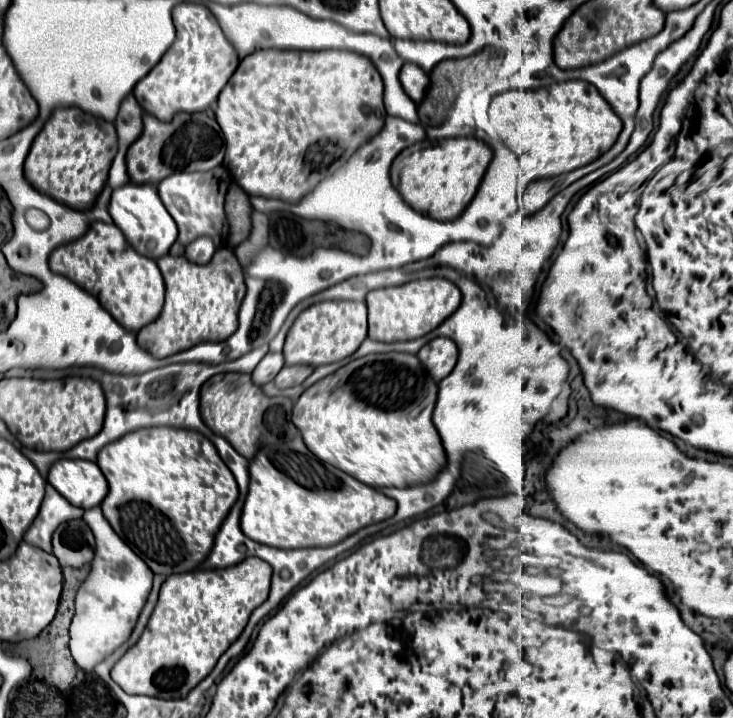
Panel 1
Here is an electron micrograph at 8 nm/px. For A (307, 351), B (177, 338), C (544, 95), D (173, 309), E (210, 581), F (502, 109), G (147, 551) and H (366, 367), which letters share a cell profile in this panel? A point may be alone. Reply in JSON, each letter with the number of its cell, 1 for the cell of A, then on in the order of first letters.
{"A":1,"B":2,"C":3,"D":2,"E":4,"F":3,"G":5,"H":6}

